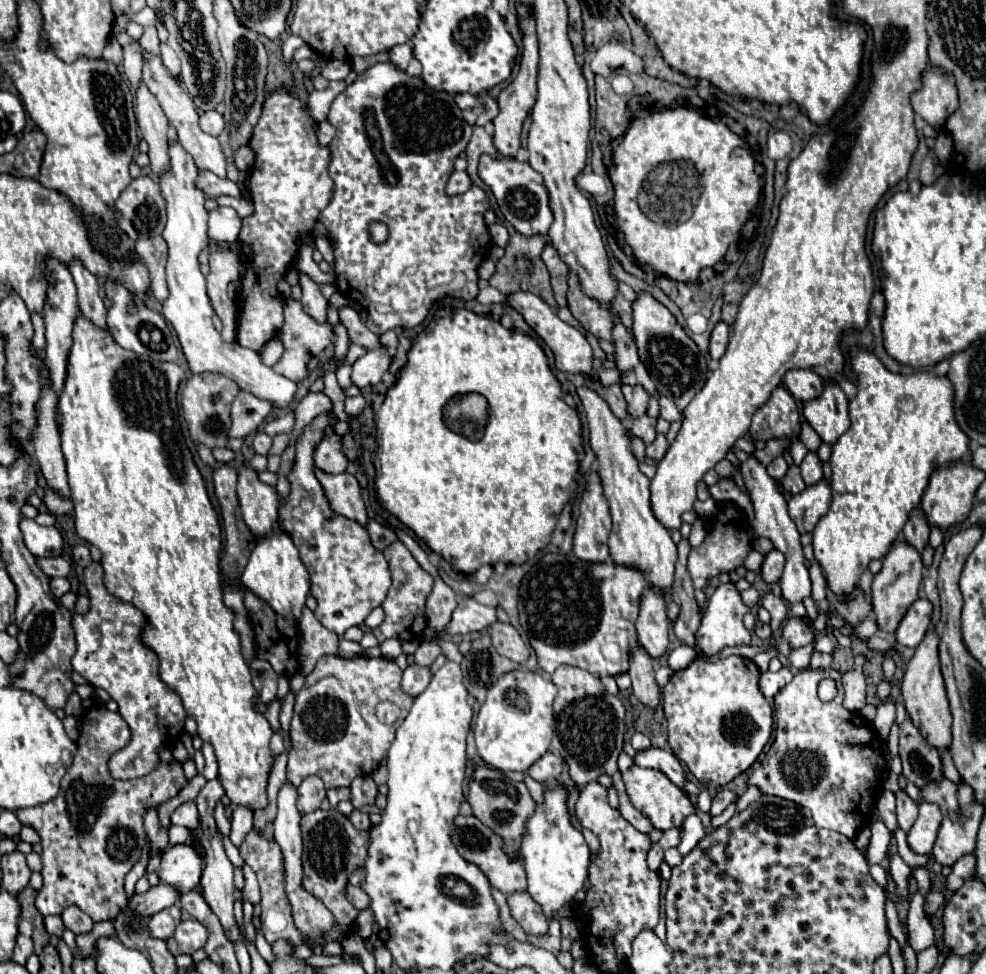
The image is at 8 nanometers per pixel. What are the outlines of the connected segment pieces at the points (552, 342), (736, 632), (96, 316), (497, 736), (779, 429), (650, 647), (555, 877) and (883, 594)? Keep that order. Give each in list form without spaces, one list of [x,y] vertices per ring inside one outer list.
[[[513,292],[511,296],[507,296],[507,304],[511,308],[515,308],[525,322],[537,332],[537,336],[541,340],[545,340],[545,344],[553,350],[555,354],[555,368],[563,370],[563,372],[571,372],[571,374],[583,374],[583,376],[593,376],[593,350],[587,342],[587,338],[573,326],[569,326],[567,322],[563,322],[551,306],[547,306],[543,300],[539,300],[539,296],[531,294],[531,292]]]
[[[731,582],[719,584],[715,592],[709,596],[707,606],[701,614],[701,626],[695,632],[695,646],[701,654],[715,654],[725,646],[737,646],[737,644],[749,644],[751,632],[743,626],[743,616],[749,612],[749,606],[743,604],[739,592]]]
[[[71,262],[69,270],[73,274],[75,286],[77,286],[77,308],[91,320],[97,328],[107,328],[107,312],[103,306],[103,300],[97,294],[97,278],[81,266],[81,262]]]
[[[515,670],[503,674],[489,688],[473,726],[479,758],[501,772],[529,770],[549,750],[549,742],[556,732],[555,694],[555,684],[541,672]]]
[[[777,386],[771,398],[753,414],[749,436],[761,442],[777,436],[797,436],[799,426],[797,402],[785,386]]]
[[[649,588],[643,594],[637,618],[639,644],[651,658],[661,658],[667,652],[667,632],[671,620],[665,614],[665,598],[659,590]]]
[[[555,788],[551,792],[545,792],[545,802],[535,808],[535,814],[527,822],[527,830],[523,834],[523,844],[521,844],[521,856],[523,856],[523,866],[527,872],[527,890],[531,898],[541,906],[543,914],[547,920],[559,918],[557,912],[567,904],[573,902],[575,894],[583,888],[587,880],[587,866],[589,866],[589,856],[591,850],[583,840],[583,834],[571,826],[569,816],[567,816],[567,792],[563,788]]]
[[[895,542],[887,556],[883,558],[883,568],[873,580],[873,612],[877,618],[877,626],[881,632],[895,632],[901,618],[909,610],[909,606],[917,600],[917,592],[921,586],[923,578],[923,562],[921,554],[905,544],[905,542]]]

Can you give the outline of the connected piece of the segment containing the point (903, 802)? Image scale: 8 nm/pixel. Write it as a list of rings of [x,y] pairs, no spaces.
[[[899,790],[895,796],[897,796],[897,822],[899,822],[899,828],[903,832],[909,832],[913,822],[917,820],[917,804],[903,790]]]

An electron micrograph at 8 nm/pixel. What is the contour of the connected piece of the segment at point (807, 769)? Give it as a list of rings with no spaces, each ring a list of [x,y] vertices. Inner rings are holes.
[[[831,668],[801,670],[793,682],[775,696],[775,742],[759,768],[751,774],[749,784],[759,786],[763,794],[805,806],[811,810],[817,826],[853,838],[861,826],[871,822],[871,790],[879,790],[881,782],[875,774],[875,766],[883,770],[885,760],[881,740],[875,736],[873,726],[857,712],[845,710],[841,700],[841,672]],[[825,678],[837,684],[837,696],[831,702],[821,702],[817,696],[817,686]]]

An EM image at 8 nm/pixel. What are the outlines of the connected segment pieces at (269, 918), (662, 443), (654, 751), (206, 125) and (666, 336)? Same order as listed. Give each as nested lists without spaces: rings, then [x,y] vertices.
[[[251,830],[247,834],[247,838],[243,840],[241,848],[241,858],[245,860],[245,864],[249,864],[259,880],[261,886],[261,932],[265,934],[267,942],[273,944],[275,940],[287,940],[291,944],[303,944],[303,936],[301,932],[295,928],[293,918],[291,918],[291,906],[285,898],[285,888],[283,888],[283,856],[281,850],[275,842],[267,842],[263,836],[259,836],[255,830]]]
[[[657,434],[657,438],[647,446],[647,458],[653,458],[653,460],[661,460],[665,456],[669,448],[669,442],[665,438],[665,434]]]
[[[649,748],[645,752],[637,752],[635,756],[635,764],[641,768],[653,768],[653,770],[661,770],[675,786],[679,786],[683,790],[685,786],[685,770],[681,766],[681,762],[677,760],[675,754],[661,750],[661,748]]]
[[[211,110],[211,112],[205,112],[201,116],[201,130],[211,134],[211,136],[219,136],[221,130],[225,128],[225,120],[223,116],[217,112],[217,110]]]
[[[647,292],[639,294],[633,302],[633,336],[639,348],[639,358],[645,364],[657,392],[671,398],[675,406],[683,410],[707,380],[707,364],[697,344],[677,324],[675,316]]]

